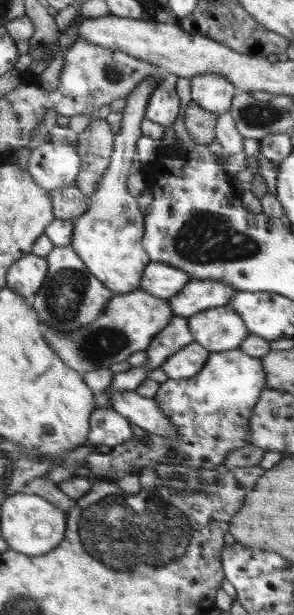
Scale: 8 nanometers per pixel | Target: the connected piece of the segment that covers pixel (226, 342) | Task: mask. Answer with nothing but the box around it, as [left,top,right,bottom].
[188,306,249,353]

